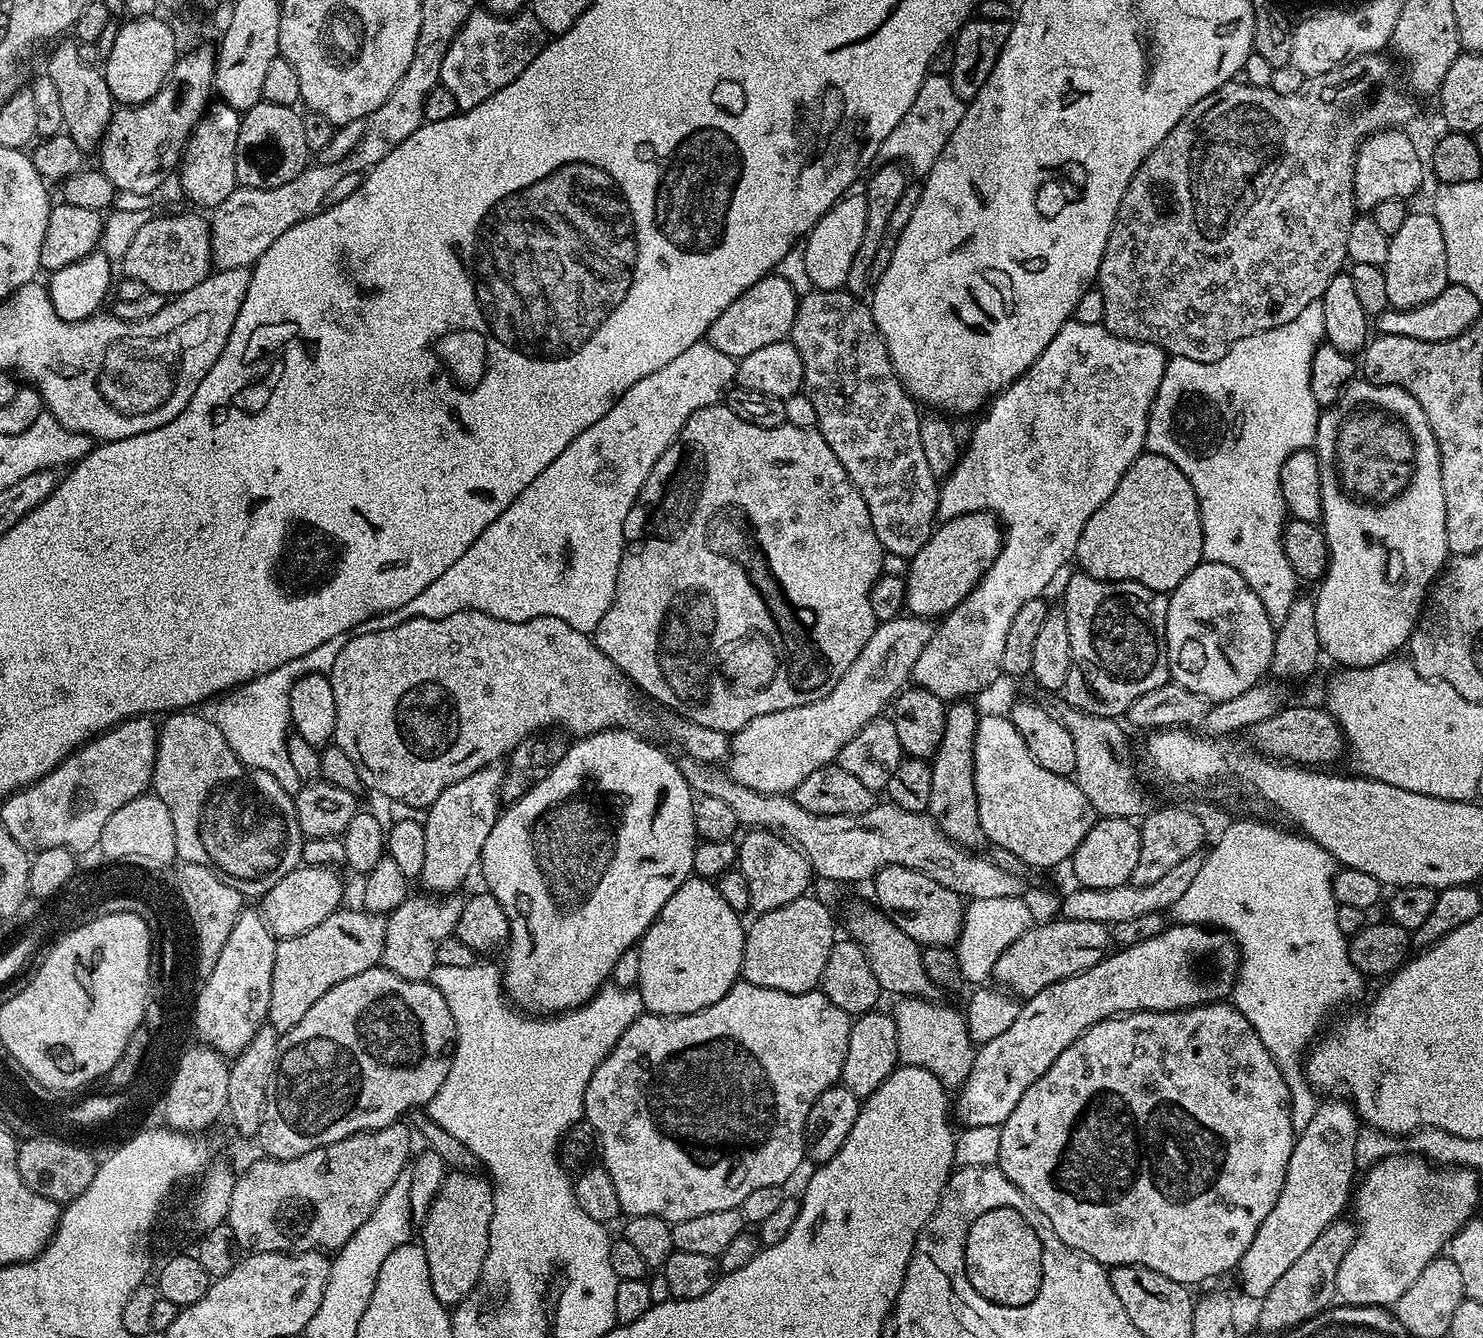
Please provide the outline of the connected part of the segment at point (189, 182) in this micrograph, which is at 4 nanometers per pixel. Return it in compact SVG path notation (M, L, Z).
M209 103L204 110L204 116L184 145L184 154L178 165L180 188L194 203L201 204L207 210L215 210L219 204L226 202L226 198L230 198L230 194L238 187L236 151L241 115L229 104Z

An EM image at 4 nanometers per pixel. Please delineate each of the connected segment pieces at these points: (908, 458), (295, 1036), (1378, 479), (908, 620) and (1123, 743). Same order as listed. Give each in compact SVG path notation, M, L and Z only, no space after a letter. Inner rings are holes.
M808 290L805 296L803 293L799 297L796 305L790 339L798 354L802 354L803 391L810 402L814 402L814 411L818 414L816 428L822 438L826 438L826 446L834 450L834 458L842 462L842 470L846 470L850 482L854 482L862 494L862 502L866 502L866 510L870 510L878 542L890 554L909 558L916 556L932 537L938 520L938 478L930 470L930 462L926 462L926 453L922 451L922 416L916 413L917 401L904 389L890 362L888 347L874 322L871 307L847 290Z
M377 966L370 970L362 970L362 974L354 974L354 978L346 978L346 982L338 982L331 990L326 990L310 1010L302 1017L302 1022L280 1037L280 1057L276 1063L276 1071L272 1074L272 1082L266 1094L266 1110L262 1114L262 1126L258 1133L258 1141L264 1147L263 1155L277 1162L296 1160L302 1154L310 1154L310 1150L318 1150L322 1146L330 1146L334 1142L342 1142L342 1138L350 1138L356 1132L373 1132L397 1123L407 1117L413 1109L423 1109L438 1094L442 1082L446 1082L446 1074L452 1065L452 1054L456 1046L456 1027L450 1014L450 1006L446 1006L446 998L428 980L411 980L394 974L389 968Z
M1363 378L1353 379L1344 393L1333 404L1327 405L1320 413L1314 451L1320 467L1320 485L1322 486L1322 527L1328 543L1328 570L1324 579L1319 581L1320 593L1315 593L1316 621L1318 622L1318 642L1323 655L1337 660L1340 666L1349 668L1369 668L1378 662L1395 657L1396 652L1405 647L1420 613L1424 611L1424 601L1436 583L1450 553L1446 542L1446 498L1442 494L1442 466L1440 465L1440 447L1434 438L1434 430L1430 430L1430 422L1420 403L1408 391L1389 384L1374 384Z
M911 614L877 623L874 634L870 634L870 642L862 646L862 654L858 654L854 666L846 670L838 686L834 686L826 698L818 698L818 702L806 706L762 714L742 730L731 733L727 775L742 786L750 786L750 790L771 796L795 793L802 778L814 774L816 768L833 763L842 746L850 742L862 726L877 719L883 708L885 711L891 705L909 683L914 662L918 662L918 654L922 654L926 642L930 642L933 631L931 619Z
M1053 695L1051 700L1052 704L1047 705L1048 713L1058 718L1058 722L1062 722L1066 730L1070 730L1070 738L1074 738L1074 779L1082 794L1086 794L1092 809L1101 817L1143 817L1150 808L1148 796L1144 793L1143 786L1136 781L1136 772L1128 757L1128 740L1124 737L1123 730L1116 725L1119 723L1110 716L1086 714L1081 708L1067 704L1063 695Z

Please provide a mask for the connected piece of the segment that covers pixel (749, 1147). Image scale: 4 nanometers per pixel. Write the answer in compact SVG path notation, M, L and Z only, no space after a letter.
M738 982L725 996L718 998L718 1002L714 1002L714 1006L706 1006L694 1014L686 1014L685 1016L654 1016L645 1014L638 1017L630 1026L626 1026L626 1030L622 1034L622 1038L618 1038L614 1050L610 1050L610 1054L598 1066L598 1070L594 1070L594 1074L586 1086L586 1094L584 1095L584 1119L588 1120L592 1129L596 1131L598 1152L599 1155L604 1155L602 1167L610 1174L610 1182L614 1182L614 1190L618 1190L618 1202L620 1203L621 1213L625 1217L650 1214L651 1216L657 1216L658 1218L667 1220L669 1224L674 1225L682 1222L686 1218L698 1218L698 1214L714 1214L714 1210L739 1208L742 1202L746 1202L746 1197L753 1190L759 1190L762 1186L787 1185L787 1180L799 1170L800 1163L805 1163L808 1115L814 1106L814 1102L818 1102L818 1094L822 1094L826 1089L832 1087L833 1084L840 1080L842 1062L846 1062L846 1046L850 1046L852 1021L853 1017L842 1010L838 1010L838 1006L834 1006L834 1002L830 1002L830 998L826 998L823 991L813 990L803 992L802 994L786 994L782 990L766 990L762 986L754 986L747 982Z

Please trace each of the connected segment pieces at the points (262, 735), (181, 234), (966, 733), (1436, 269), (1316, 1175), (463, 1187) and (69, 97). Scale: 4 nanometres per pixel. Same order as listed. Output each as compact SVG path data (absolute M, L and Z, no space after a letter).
M347 635L335 636L322 646L310 650L310 654L302 654L302 658L294 658L294 662L286 662L286 666L278 666L278 670L270 670L270 674L262 674L248 684L241 684L234 694L219 697L220 705L216 708L214 719L218 730L222 730L222 738L234 750L234 754L248 768L266 770L274 774L274 778L287 792L293 794L300 791L302 781L294 770L294 762L290 762L288 753L288 737L290 735L290 690L294 690L294 682L311 672L331 672L334 658L342 646L346 646Z
M184 212L181 216L153 215L152 220L143 224L132 239L128 251L121 262L121 273L130 279L145 284L147 291L160 292L167 298L180 296L186 290L194 290L198 282L202 282L213 271L212 262L212 230L207 219L191 216Z
M952 702L944 714L942 742L931 757L932 793L928 812L936 825L962 848L980 850L986 837L978 818L978 802L974 790L974 734L978 711L972 702Z
M1413 211L1390 238L1390 254L1383 267L1386 298L1393 308L1417 308L1442 294L1450 283L1446 270L1446 242L1435 215Z
M1324 1098L1320 1100L1318 1110L1314 1110L1314 1118L1306 1125L1306 1130L1302 1130L1297 1135L1290 1154L1290 1162L1286 1166L1286 1178L1278 1194L1278 1202L1271 1208L1270 1214L1266 1214L1262 1226L1258 1226L1258 1234L1254 1234L1254 1242L1246 1246L1246 1254L1242 1254L1238 1265L1240 1288L1253 1302L1259 1302L1266 1294L1270 1294L1274 1282L1278 1282L1278 1278L1282 1278L1282 1274L1286 1274L1286 1270L1290 1270L1290 1266L1294 1266L1294 1262L1302 1258L1303 1252L1314 1243L1314 1238L1318 1238L1318 1234L1322 1234L1322 1230L1326 1230L1326 1226L1333 1224L1343 1213L1340 1211L1349 1207L1350 1197L1354 1192L1354 1181L1358 1176L1356 1136L1361 1127L1356 1110L1347 1099Z
M472 1170L449 1171L422 1221L422 1247L426 1262L430 1262L430 1286L434 1286L434 1298L445 1306L461 1304L476 1289L488 1253L494 1188L483 1175L474 1173Z
M61 39L52 57L48 60L46 74L54 80L58 88L59 101L64 115L63 131L86 154L92 154L104 141L106 130L110 126L110 118L114 111L114 101L110 94L110 86L106 86L106 78L99 67L92 67L82 62L78 55L79 43L75 39Z

